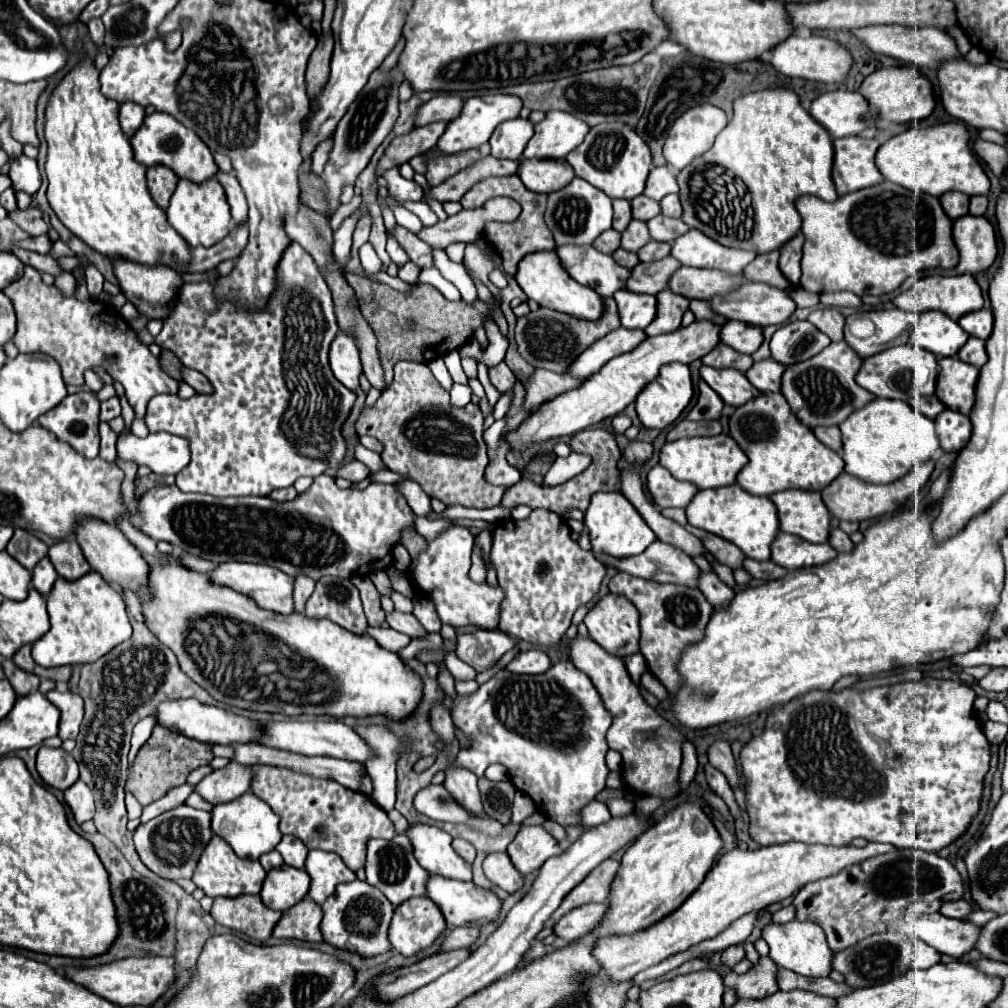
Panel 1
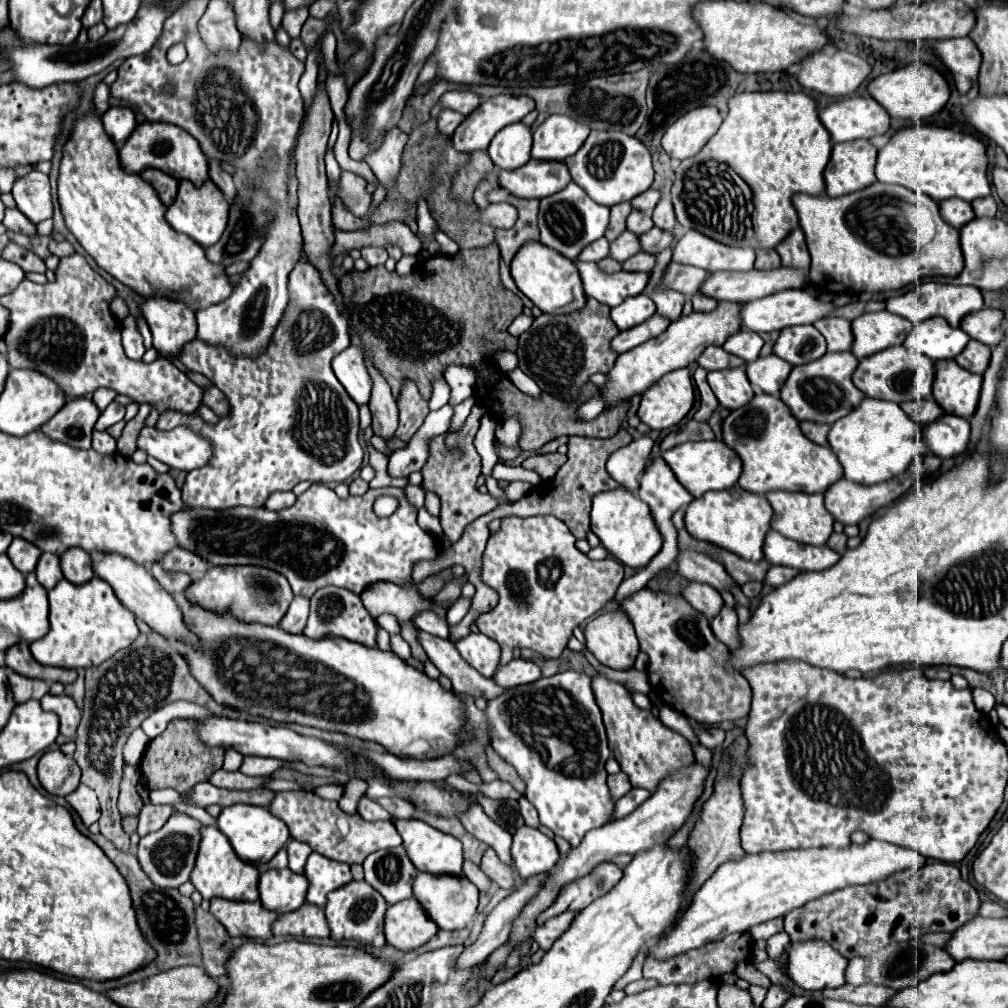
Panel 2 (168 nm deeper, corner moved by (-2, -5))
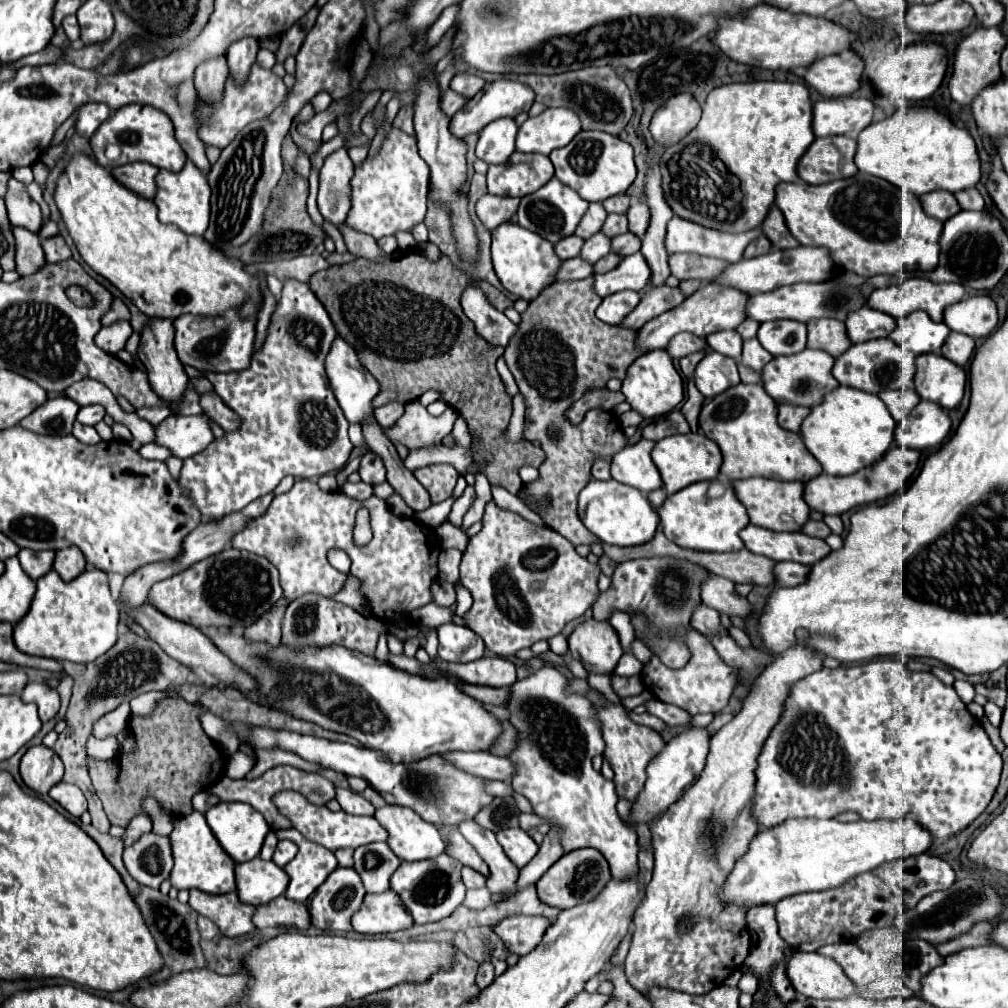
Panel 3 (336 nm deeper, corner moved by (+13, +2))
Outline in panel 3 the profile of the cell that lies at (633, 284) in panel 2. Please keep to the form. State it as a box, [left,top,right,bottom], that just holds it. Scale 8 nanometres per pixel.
[595,252,649,298]

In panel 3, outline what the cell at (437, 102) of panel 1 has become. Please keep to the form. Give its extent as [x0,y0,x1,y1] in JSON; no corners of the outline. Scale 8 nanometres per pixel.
[451,74,485,98]

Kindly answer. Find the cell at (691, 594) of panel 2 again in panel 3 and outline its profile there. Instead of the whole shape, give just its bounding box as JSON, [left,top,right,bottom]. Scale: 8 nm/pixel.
[691,604,721,636]

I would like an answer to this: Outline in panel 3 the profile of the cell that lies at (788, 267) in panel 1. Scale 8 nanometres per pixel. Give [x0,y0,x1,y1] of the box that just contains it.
[761,206,797,250]

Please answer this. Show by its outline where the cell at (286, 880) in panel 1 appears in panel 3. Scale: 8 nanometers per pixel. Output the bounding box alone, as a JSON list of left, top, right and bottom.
[235,858,289,906]

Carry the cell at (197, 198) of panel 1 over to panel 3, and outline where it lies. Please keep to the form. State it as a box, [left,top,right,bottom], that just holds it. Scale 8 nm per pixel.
[153,162,211,236]

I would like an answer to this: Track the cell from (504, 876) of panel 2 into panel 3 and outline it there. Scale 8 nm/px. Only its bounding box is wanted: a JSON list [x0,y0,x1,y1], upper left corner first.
[445,830,489,876]

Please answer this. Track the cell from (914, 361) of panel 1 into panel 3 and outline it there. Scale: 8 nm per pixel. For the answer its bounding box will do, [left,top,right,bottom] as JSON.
[833,338,909,394]

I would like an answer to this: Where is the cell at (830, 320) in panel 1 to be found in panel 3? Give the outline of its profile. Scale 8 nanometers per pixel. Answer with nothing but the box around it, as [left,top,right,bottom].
[807,318,851,358]

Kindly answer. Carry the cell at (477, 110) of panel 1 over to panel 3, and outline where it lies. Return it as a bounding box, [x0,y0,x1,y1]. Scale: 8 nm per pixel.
[451,80,533,138]

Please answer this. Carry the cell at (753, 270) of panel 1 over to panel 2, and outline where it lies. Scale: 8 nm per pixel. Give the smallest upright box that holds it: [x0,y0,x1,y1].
[756,249,780,269]

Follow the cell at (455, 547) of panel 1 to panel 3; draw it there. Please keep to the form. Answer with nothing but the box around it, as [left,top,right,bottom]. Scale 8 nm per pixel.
[455,584,473,617]

